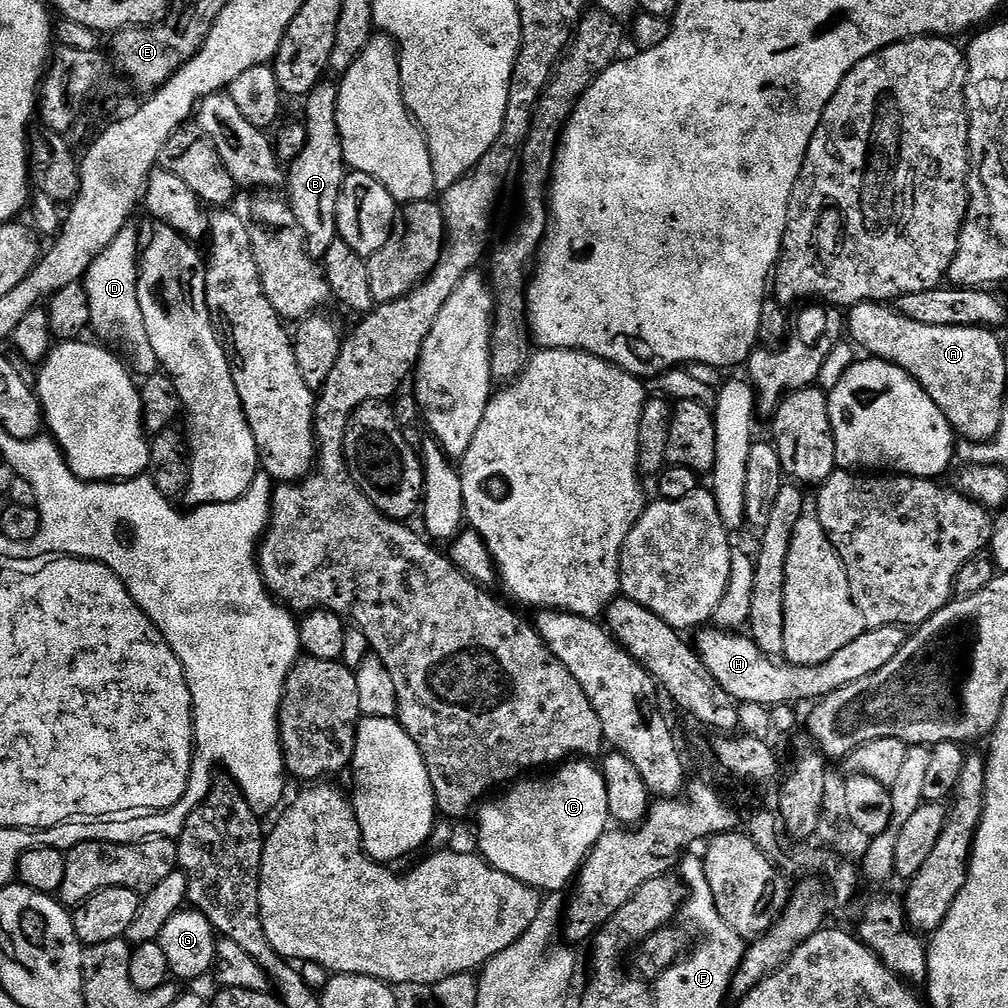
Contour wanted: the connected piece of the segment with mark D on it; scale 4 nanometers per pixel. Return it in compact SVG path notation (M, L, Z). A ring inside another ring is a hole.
M129 226L122 229L118 238L114 238L114 242L110 242L110 246L106 246L106 250L98 254L98 258L94 258L88 275L84 277L82 283L90 298L91 331L93 333L96 331L101 336L97 337L104 342L112 342L108 340L123 337L136 355L135 371L141 377L146 377L152 376L160 368L160 363L158 354L154 354L150 338L146 334L142 306L138 302L142 240L136 237L134 228Z

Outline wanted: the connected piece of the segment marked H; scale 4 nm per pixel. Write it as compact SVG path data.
M899 624L868 628L850 646L842 646L834 658L826 658L826 662L814 666L777 662L752 641L751 636L736 630L704 626L695 633L694 647L702 658L706 670L718 678L718 686L726 690L732 699L745 704L758 702L773 706L775 704L799 705L799 700L819 701L834 694L834 690L842 690L842 686L850 686L850 682L858 682L858 678L866 678L877 670L882 670L886 662L891 662L894 654L902 650L908 641L909 633Z

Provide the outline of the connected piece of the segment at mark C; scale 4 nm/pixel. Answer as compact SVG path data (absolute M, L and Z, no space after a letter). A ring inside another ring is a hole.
M573 758L559 765L553 771L556 773L545 780L521 779L500 794L505 796L481 803L478 808L480 817L476 820L479 855L504 874L510 874L510 878L518 878L518 882L528 884L531 888L545 893L563 893L575 881L590 850L610 824L604 773L592 764L595 763L588 758Z

